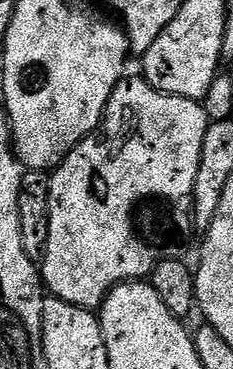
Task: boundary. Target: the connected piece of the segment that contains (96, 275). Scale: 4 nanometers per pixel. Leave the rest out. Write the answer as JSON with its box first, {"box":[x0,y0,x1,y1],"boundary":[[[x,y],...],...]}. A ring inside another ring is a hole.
{"box":[40,75,210,310],"boundary":[[[141,75],[123,76],[120,84],[112,91],[112,99],[108,99],[106,113],[102,121],[89,133],[78,146],[73,149],[62,164],[53,170],[50,179],[50,214],[48,215],[48,243],[46,254],[40,262],[40,276],[49,296],[64,299],[64,303],[72,303],[81,309],[97,310],[102,300],[120,283],[140,281],[149,278],[150,274],[162,261],[173,257],[181,258],[182,245],[178,241],[154,241],[158,232],[186,233],[194,229],[194,188],[196,187],[196,171],[200,171],[200,151],[204,151],[204,135],[210,126],[210,119],[201,101],[184,99],[176,95],[168,95],[156,91],[146,78]]]}

